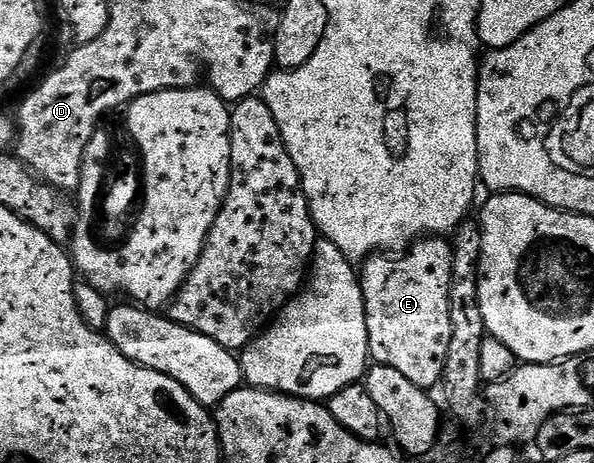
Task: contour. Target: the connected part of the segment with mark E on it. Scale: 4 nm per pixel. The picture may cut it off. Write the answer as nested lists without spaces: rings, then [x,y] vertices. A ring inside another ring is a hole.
[[[423,237],[393,257],[386,253],[371,255],[360,267],[370,359],[404,373],[412,385],[423,389],[441,384],[451,344],[449,281],[453,260],[454,249],[449,238]]]

